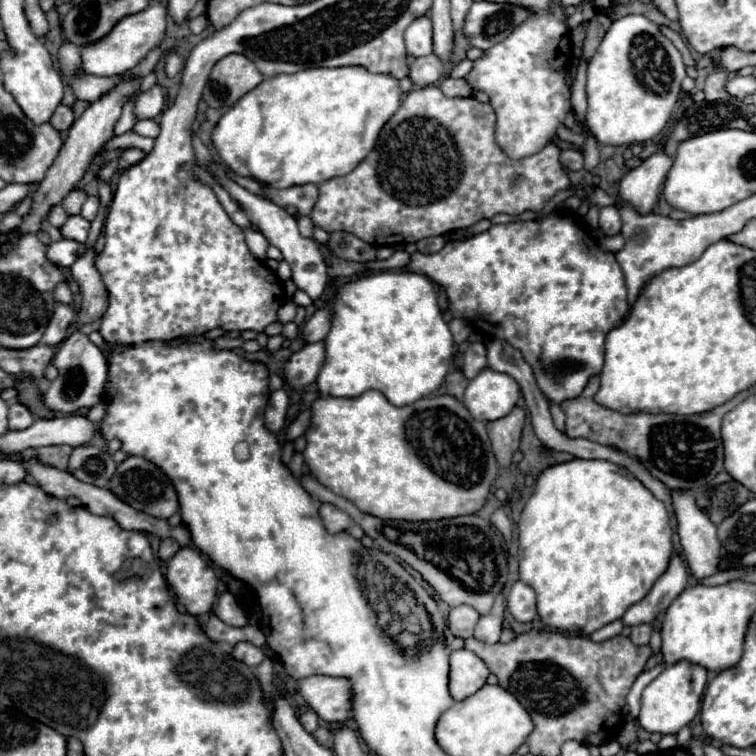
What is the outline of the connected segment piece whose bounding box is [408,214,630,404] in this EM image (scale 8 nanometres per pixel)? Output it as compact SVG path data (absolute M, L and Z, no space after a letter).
M550 214L542 222L518 220L496 224L464 242L450 240L436 254L414 252L408 270L442 284L456 318L466 318L484 334L502 338L518 348L524 360L532 366L544 396L556 404L560 404L560 400L568 400L568 396L578 396L588 378L602 372L606 334L614 326L622 324L630 308L624 276L614 254L606 252L604 256L572 216Z

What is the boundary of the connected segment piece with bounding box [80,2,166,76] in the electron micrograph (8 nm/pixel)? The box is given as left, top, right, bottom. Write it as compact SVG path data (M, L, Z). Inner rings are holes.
M164 2L150 4L144 12L124 16L120 22L114 24L114 28L100 40L80 46L82 56L82 68L88 74L94 76L118 76L128 70L132 70L154 46L158 46L164 38L166 30L166 6Z

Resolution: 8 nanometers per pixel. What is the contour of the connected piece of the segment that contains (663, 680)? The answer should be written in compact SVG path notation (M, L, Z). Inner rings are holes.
M680 660L672 666L666 666L642 692L642 706L638 722L648 732L676 734L680 728L692 722L702 704L702 694L706 688L706 670L698 664Z

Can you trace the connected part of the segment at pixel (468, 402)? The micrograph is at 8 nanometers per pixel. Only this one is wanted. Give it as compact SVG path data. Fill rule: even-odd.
M484 368L472 378L464 392L464 406L476 420L498 420L506 416L520 398L520 386L508 374Z

